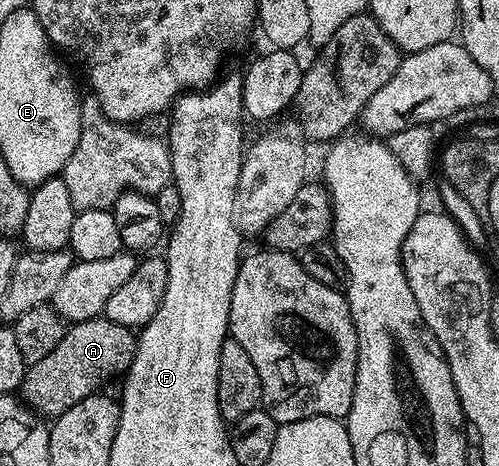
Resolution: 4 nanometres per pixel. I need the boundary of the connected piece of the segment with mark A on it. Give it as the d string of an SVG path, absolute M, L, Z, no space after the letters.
M105 317L70 324L64 330L61 345L42 361L30 364L23 374L22 402L44 420L58 419L65 409L77 405L77 401L96 394L102 383L126 375L135 356L136 342L137 335L132 328L113 325Z

